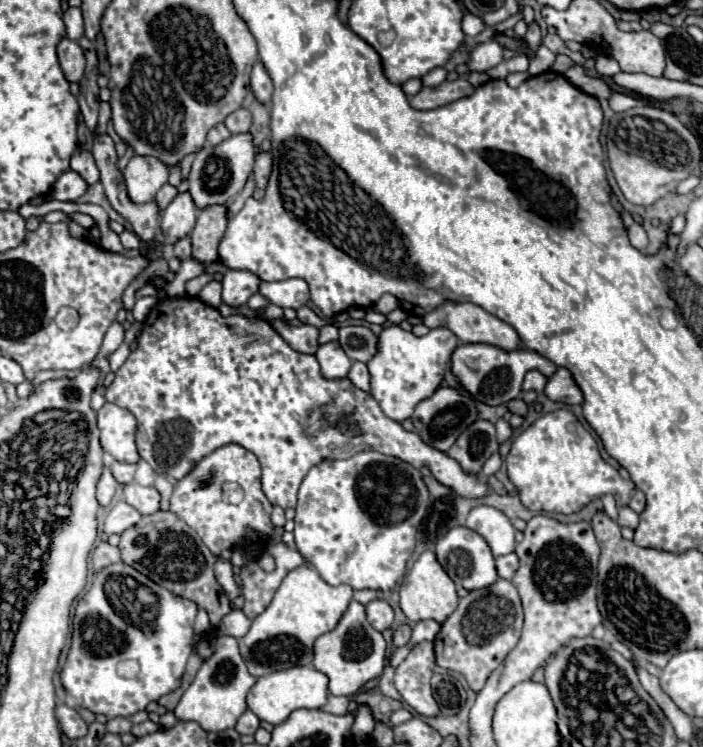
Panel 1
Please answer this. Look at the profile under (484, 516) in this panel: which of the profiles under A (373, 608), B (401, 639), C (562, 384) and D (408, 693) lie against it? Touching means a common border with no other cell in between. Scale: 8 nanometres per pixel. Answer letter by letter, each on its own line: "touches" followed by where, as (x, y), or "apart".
A: apart
B: apart
C: apart
D: apart

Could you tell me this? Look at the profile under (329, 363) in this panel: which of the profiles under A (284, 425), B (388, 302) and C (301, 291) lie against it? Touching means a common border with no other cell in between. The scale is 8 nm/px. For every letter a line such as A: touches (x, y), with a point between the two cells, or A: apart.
A: touches (321, 373)
B: apart
C: apart

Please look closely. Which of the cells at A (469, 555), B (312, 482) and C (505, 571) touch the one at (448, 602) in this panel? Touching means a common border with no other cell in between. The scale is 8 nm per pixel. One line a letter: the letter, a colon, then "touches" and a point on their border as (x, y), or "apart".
A: touches (443, 568)
B: touches (406, 572)
C: apart

